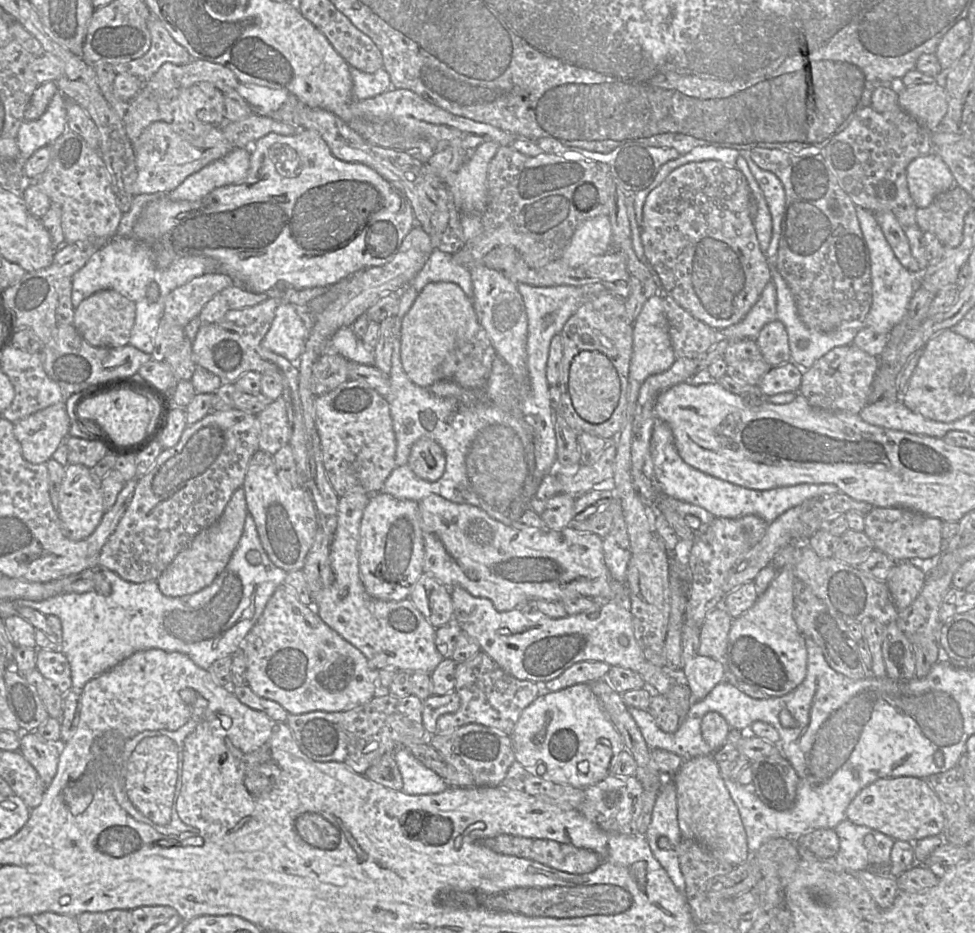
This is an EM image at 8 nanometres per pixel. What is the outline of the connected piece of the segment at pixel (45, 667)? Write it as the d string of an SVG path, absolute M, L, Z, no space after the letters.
M38 649L36 651L36 670L47 680L54 682L60 694L65 695L71 690L71 668L63 653Z

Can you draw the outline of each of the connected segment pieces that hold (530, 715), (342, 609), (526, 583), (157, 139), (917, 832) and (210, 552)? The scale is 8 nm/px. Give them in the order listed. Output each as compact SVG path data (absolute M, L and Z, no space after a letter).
M575 684L538 696L526 707L511 735L516 762L553 783L586 788L610 774L612 759L625 750L590 684Z
M353 493L340 497L337 527L330 544L334 582L313 600L320 618L346 641L359 649L375 669L392 668L406 672L431 672L444 659L435 645L434 628L410 599L382 601L370 596L359 574L359 530L370 494Z
M430 494L418 502L419 521L424 540L424 574L436 579L448 588L460 587L475 597L489 599L497 611L507 612L513 609L520 609L525 603L531 600L563 601L567 597L585 596L601 602L629 602L629 589L626 583L616 581L610 574L604 563L603 540L594 533L578 532L570 527L559 530L550 528L534 528L520 525L518 522L511 525L490 517L482 509L470 504L459 504L451 502L441 496Z
M161 121L152 123L131 144L136 171L136 180L132 187L134 196L170 193L187 177L226 156L234 149L225 137L222 126L211 128L200 138L184 138L170 125Z
M907 776L879 779L866 786L847 807L846 818L894 840L909 842L941 835L945 826L941 802L931 786L925 779Z
M239 488L231 496L220 518L197 534L156 579L161 593L168 597L182 597L209 586L224 570L236 549L243 534L247 514L245 493L243 488Z

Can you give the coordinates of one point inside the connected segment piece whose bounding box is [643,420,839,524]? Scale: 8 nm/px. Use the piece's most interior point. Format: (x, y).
(670, 474)

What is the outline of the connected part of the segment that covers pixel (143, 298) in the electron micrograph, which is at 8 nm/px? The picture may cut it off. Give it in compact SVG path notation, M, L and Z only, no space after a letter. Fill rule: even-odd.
M131 236L114 237L72 276L72 304L76 309L83 300L102 290L113 290L131 300L135 304L136 315L129 345L151 355L168 294L195 277L216 272L217 262L202 256L184 257L167 268L159 268L148 245Z

